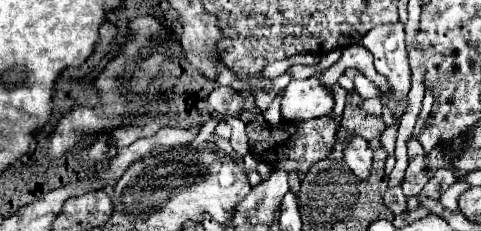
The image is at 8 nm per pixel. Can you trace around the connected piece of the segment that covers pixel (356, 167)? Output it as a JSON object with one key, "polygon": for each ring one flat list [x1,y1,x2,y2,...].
{"polygon":[[354,136,346,150,344,150,344,158,346,158,346,164,348,168,360,178,368,178,370,176,370,168,372,168,372,150,368,146,368,142,360,136]]}

